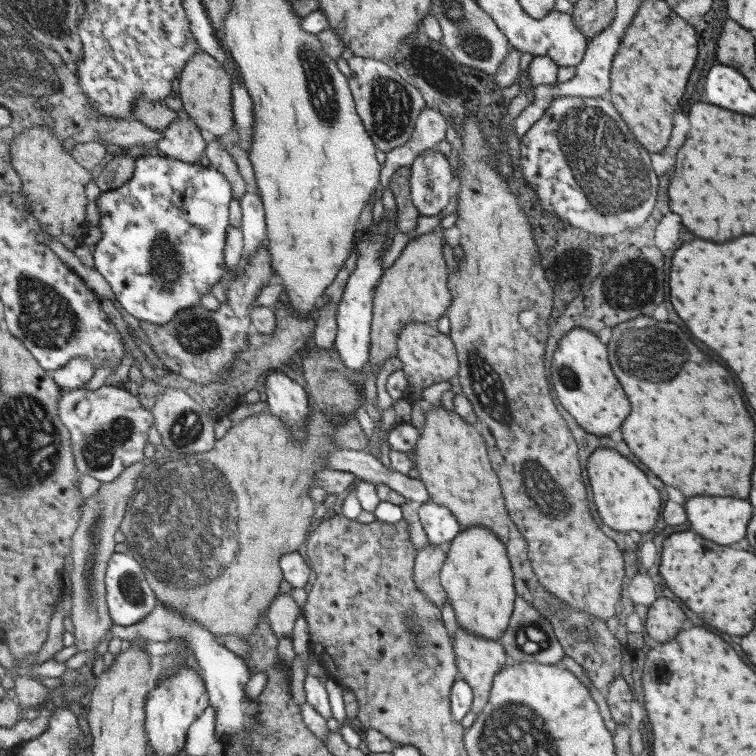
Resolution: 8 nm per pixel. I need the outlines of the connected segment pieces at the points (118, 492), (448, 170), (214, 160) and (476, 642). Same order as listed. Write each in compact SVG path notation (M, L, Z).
M138 462L125 469L119 478L109 484L103 483L99 493L93 498L87 497L83 507L83 516L81 516L80 527L73 535L72 552L72 572L70 578L72 581L72 607L70 608L70 619L74 626L73 636L78 652L87 652L88 650L101 650L104 648L102 640L107 638L107 632L113 627L113 620L110 616L110 610L107 600L106 589L106 570L108 564L115 554L115 534L125 518L129 496L135 492L137 480L143 474L145 464Z
M436 148L426 150L412 164L412 197L415 206L421 215L439 215L451 202L451 197L456 193L457 178L453 177L453 168L447 160L447 155L442 154Z
M216 141L208 144L208 148L204 153L209 158L213 168L228 176L228 179L233 183L234 196L239 201L247 192L247 182L243 180L239 168L237 168L236 160L229 152L229 149L223 146L221 142Z
M459 626L459 630L455 634L455 648L460 674L474 690L475 698L471 711L479 715L483 712L485 705L492 696L492 688L496 674L511 662L511 658L500 640L477 636L477 633L467 632L461 626Z

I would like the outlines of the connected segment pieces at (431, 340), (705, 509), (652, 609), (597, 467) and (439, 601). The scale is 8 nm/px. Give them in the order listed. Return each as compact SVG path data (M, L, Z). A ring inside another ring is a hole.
M410 322L406 324L398 340L398 358L403 364L407 382L421 389L429 388L437 382L456 380L460 371L459 357L455 341L451 336L442 334L431 322Z
M691 496L685 502L689 528L721 546L739 542L745 536L751 512L749 502L729 496Z
M659 598L649 606L643 630L653 640L667 642L681 630L683 622L685 622L685 614L681 612L681 608L669 598Z
M599 448L589 456L587 472L593 492L593 504L597 504L597 512L601 512L601 520L605 526L619 532L649 532L655 526L661 510L661 498L635 464L613 450Z
M427 544L418 552L416 559L416 583L418 587L441 610L448 599L448 592L441 582L441 571L448 558L445 548L437 548L433 544Z

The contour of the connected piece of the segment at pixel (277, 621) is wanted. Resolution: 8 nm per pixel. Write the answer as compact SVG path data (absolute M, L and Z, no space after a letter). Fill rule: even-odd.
M279 593L268 610L268 620L281 639L293 635L297 619L303 616L303 608L293 600L290 593Z

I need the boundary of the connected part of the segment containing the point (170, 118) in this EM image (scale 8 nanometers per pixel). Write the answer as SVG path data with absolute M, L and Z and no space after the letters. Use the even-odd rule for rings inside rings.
M141 97L134 104L134 116L153 130L165 132L179 116L164 101L154 101L149 97Z

